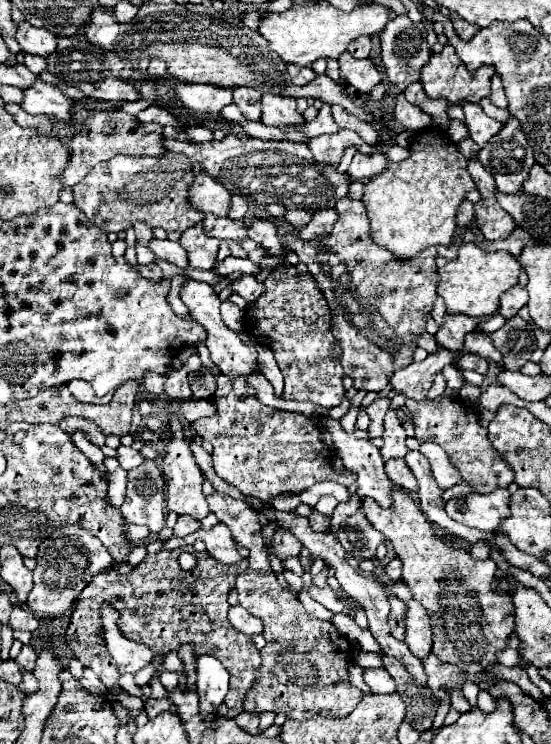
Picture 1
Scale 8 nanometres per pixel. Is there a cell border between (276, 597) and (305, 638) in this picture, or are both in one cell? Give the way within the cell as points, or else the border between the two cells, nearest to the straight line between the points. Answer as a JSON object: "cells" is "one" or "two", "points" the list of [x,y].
{"cells":"one","points":[[294,619]]}

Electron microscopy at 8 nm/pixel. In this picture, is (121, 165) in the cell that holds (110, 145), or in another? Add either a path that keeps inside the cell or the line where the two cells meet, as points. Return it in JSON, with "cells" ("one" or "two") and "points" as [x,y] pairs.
{"cells":"two","points":[[72,187],[81,182],[94,166],[108,161],[110,158],[119,155],[156,157],[168,152]]}

